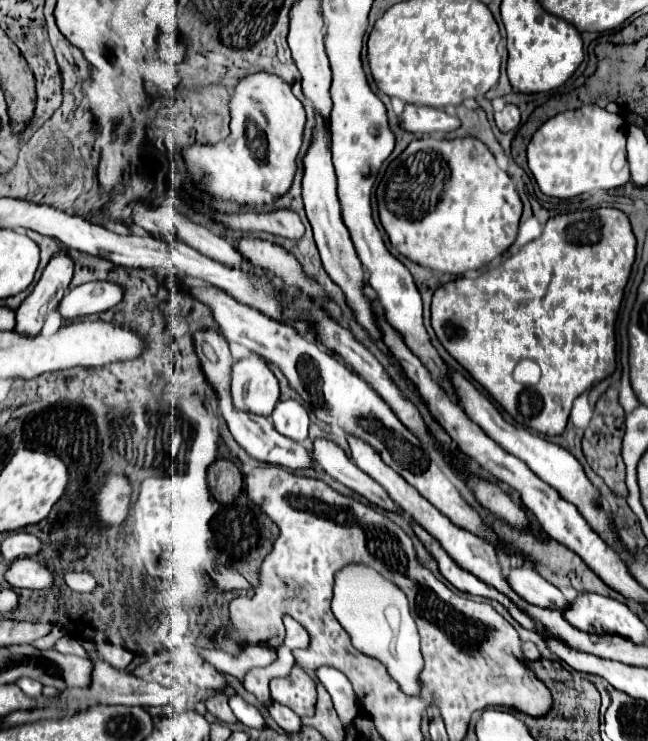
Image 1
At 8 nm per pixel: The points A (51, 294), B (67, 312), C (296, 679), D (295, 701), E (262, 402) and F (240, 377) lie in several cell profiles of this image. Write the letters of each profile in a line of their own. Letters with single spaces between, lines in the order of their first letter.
A
B
C D
E F

